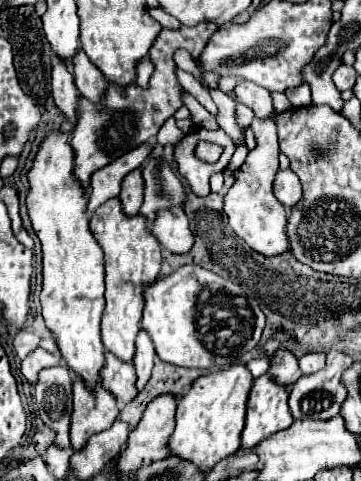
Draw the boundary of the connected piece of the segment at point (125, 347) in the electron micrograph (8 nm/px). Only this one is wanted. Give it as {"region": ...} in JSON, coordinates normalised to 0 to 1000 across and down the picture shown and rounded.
{"region":[[[305,414],[271,430],[249,455],[249,480],[288,522],[288,572],[294,572],[294,642],[283,659],[283,713],[327,746],[366,755],[371,705],[388,688],[388,663],[399,642],[399,597],[427,588],[443,568],[449,518],[427,489],[404,480],[404,455],[393,447],[338,447],[327,414]]]}

